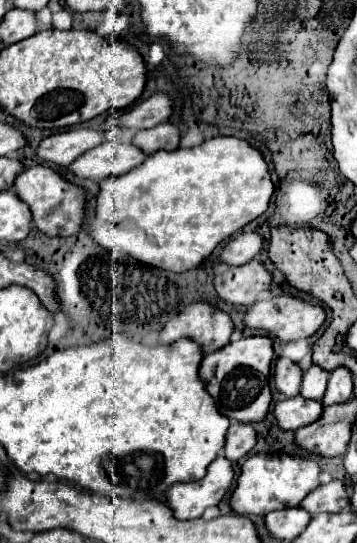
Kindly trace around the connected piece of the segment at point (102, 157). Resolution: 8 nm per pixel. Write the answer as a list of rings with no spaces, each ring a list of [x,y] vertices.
[[[106,141],[86,151],[82,157],[78,157],[70,165],[70,169],[80,177],[104,181],[108,177],[116,177],[116,175],[124,175],[132,171],[134,167],[142,165],[146,157],[148,155],[132,143]]]

